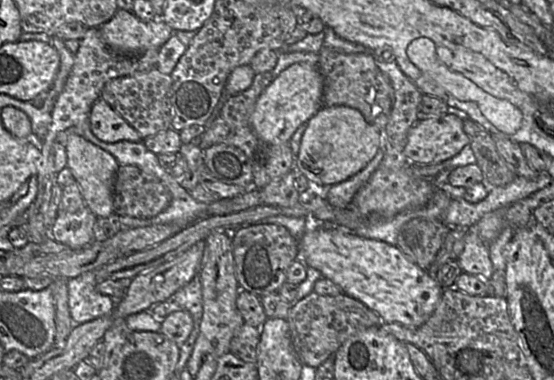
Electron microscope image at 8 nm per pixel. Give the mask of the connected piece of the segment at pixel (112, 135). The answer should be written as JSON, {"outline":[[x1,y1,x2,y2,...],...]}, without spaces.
{"outline":[[101,96,92,106,90,112,92,133,101,141,114,143,118,141,141,141,139,133,122,118]]}

